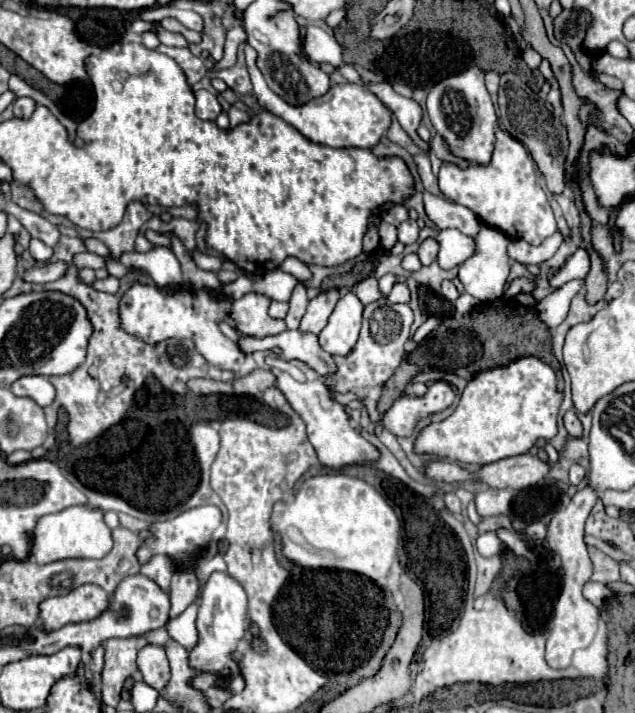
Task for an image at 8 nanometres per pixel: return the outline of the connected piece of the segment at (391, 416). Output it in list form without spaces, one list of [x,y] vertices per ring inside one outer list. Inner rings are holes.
[[[446,381],[428,383],[428,391],[422,397],[402,393],[384,413],[384,427],[396,437],[410,437],[420,419],[448,409],[452,399],[454,391]]]

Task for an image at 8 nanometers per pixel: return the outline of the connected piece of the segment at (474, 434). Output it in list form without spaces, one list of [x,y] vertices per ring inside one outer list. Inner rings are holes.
[[[520,357],[506,367],[480,371],[462,391],[456,411],[442,423],[428,425],[416,439],[418,453],[434,453],[450,461],[486,465],[528,453],[538,439],[558,435],[558,409],[564,393],[556,389],[556,375],[538,357]]]

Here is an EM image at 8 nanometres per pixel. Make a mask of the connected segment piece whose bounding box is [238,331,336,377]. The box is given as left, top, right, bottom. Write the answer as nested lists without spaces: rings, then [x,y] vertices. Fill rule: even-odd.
[[[282,331],[278,335],[254,339],[254,337],[240,337],[238,341],[240,349],[244,353],[254,353],[254,351],[270,351],[270,349],[280,349],[284,359],[298,359],[306,363],[310,369],[314,369],[320,377],[334,375],[336,363],[330,353],[326,353],[318,345],[318,337],[314,333],[300,333],[300,331]]]

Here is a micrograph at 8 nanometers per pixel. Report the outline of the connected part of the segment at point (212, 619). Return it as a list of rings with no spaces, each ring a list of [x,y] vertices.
[[[212,573],[202,589],[202,601],[198,607],[198,645],[190,651],[190,667],[198,671],[212,671],[218,675],[234,677],[238,663],[232,661],[232,651],[244,639],[248,625],[248,601],[242,585],[230,573]]]

